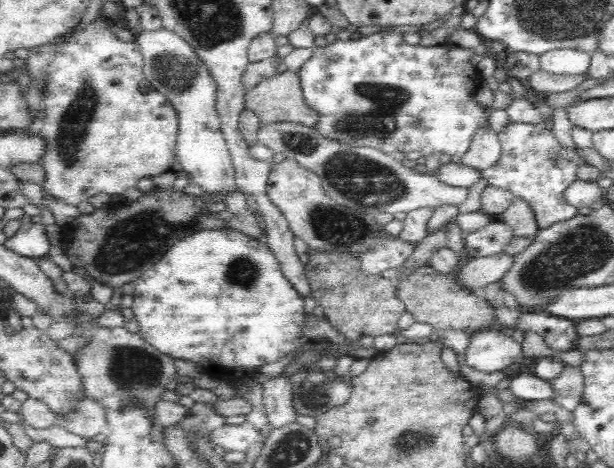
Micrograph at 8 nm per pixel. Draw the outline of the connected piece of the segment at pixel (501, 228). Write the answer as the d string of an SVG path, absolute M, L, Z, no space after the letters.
M492 221L474 231L469 233L467 238L463 240L465 243L465 250L471 258L483 258L502 253L503 249L509 245L514 239L511 227L505 222Z

